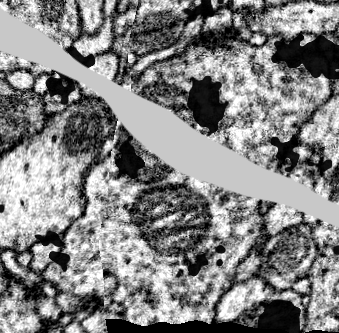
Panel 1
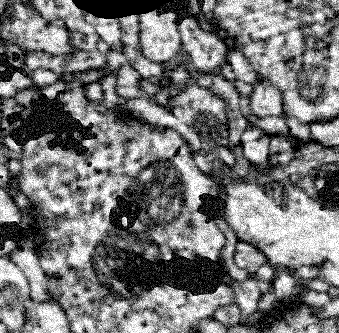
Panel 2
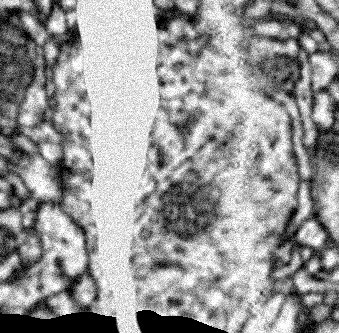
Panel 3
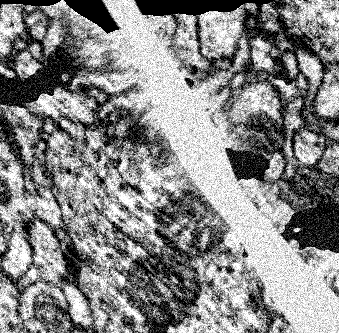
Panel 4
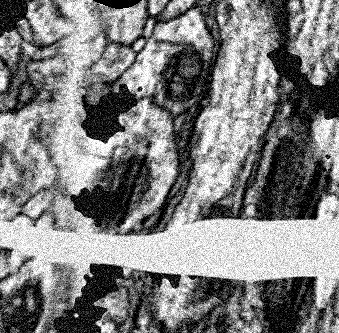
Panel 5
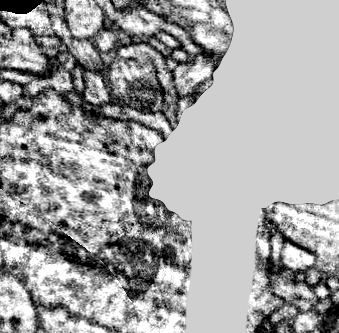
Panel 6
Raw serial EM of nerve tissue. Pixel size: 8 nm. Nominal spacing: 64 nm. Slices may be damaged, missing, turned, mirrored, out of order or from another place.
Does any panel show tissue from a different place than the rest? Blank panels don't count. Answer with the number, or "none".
5

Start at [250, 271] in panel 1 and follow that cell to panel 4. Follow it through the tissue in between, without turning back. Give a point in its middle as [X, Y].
[78, 308]

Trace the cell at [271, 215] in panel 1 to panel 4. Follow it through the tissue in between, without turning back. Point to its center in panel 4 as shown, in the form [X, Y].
[46, 255]

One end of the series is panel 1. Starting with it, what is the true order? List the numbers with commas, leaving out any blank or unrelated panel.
1, 4, 2, 6, 3

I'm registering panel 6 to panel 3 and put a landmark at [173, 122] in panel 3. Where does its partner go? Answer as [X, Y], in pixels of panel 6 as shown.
[73, 192]

